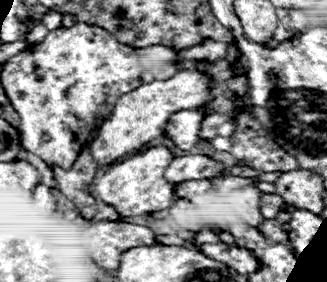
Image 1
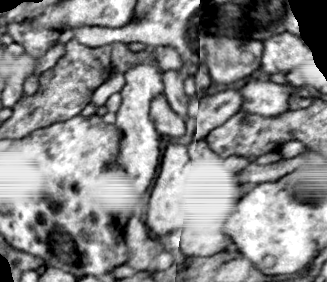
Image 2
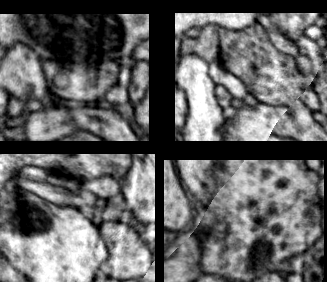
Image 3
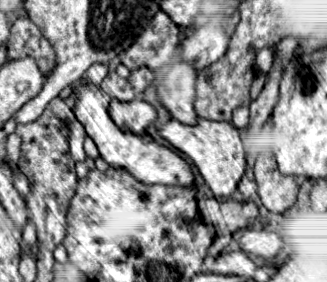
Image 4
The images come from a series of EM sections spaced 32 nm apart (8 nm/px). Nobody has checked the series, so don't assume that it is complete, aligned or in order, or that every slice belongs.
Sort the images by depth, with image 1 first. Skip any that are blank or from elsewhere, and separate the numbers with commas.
1, 3, 2, 4

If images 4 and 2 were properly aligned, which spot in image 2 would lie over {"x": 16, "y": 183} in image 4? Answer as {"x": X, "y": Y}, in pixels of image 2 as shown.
{"x": 27, "y": 84}

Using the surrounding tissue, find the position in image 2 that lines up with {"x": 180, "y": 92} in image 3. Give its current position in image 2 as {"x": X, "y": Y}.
{"x": 156, "y": 102}

